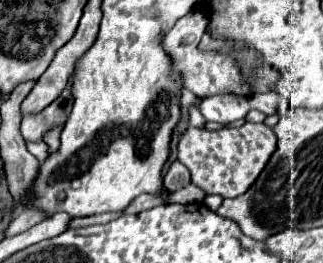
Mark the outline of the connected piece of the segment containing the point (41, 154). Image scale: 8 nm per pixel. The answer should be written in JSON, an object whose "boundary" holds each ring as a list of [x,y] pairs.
{"boundary":[[[43,141],[36,143],[26,142],[26,147],[38,159],[40,164],[48,157],[48,146]]]}

